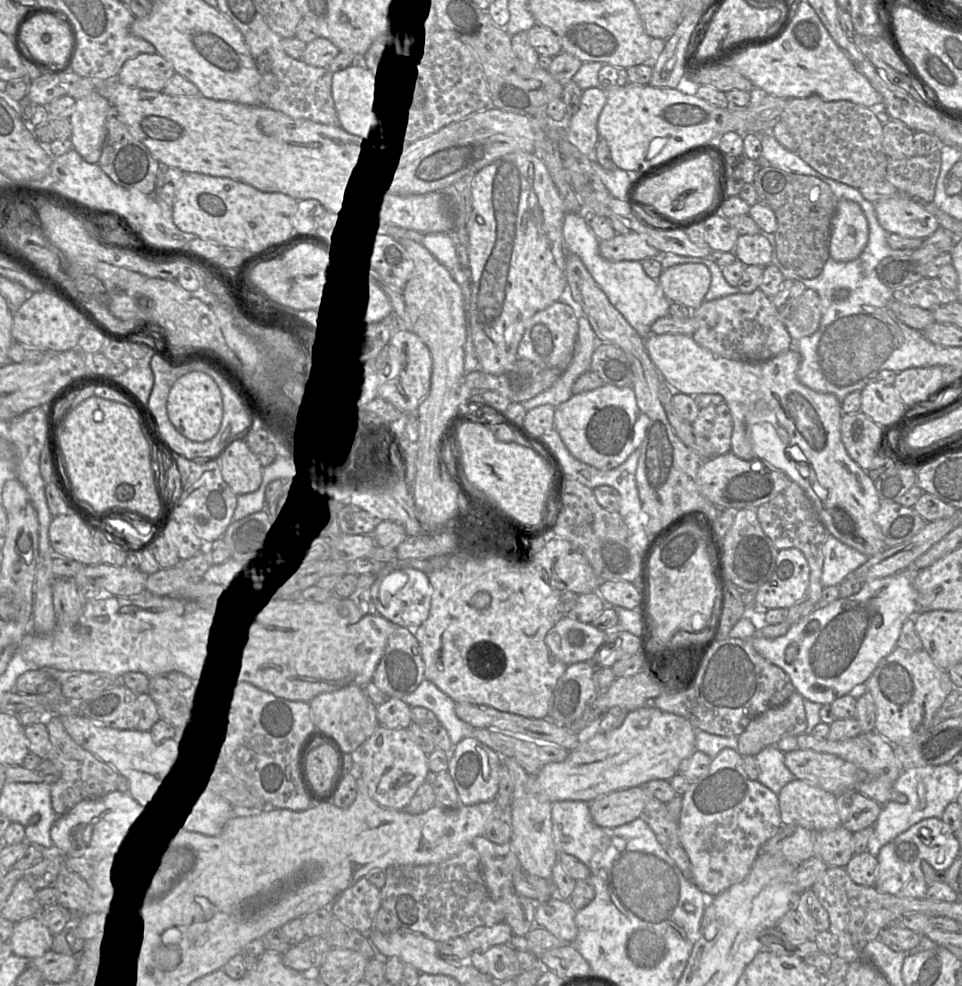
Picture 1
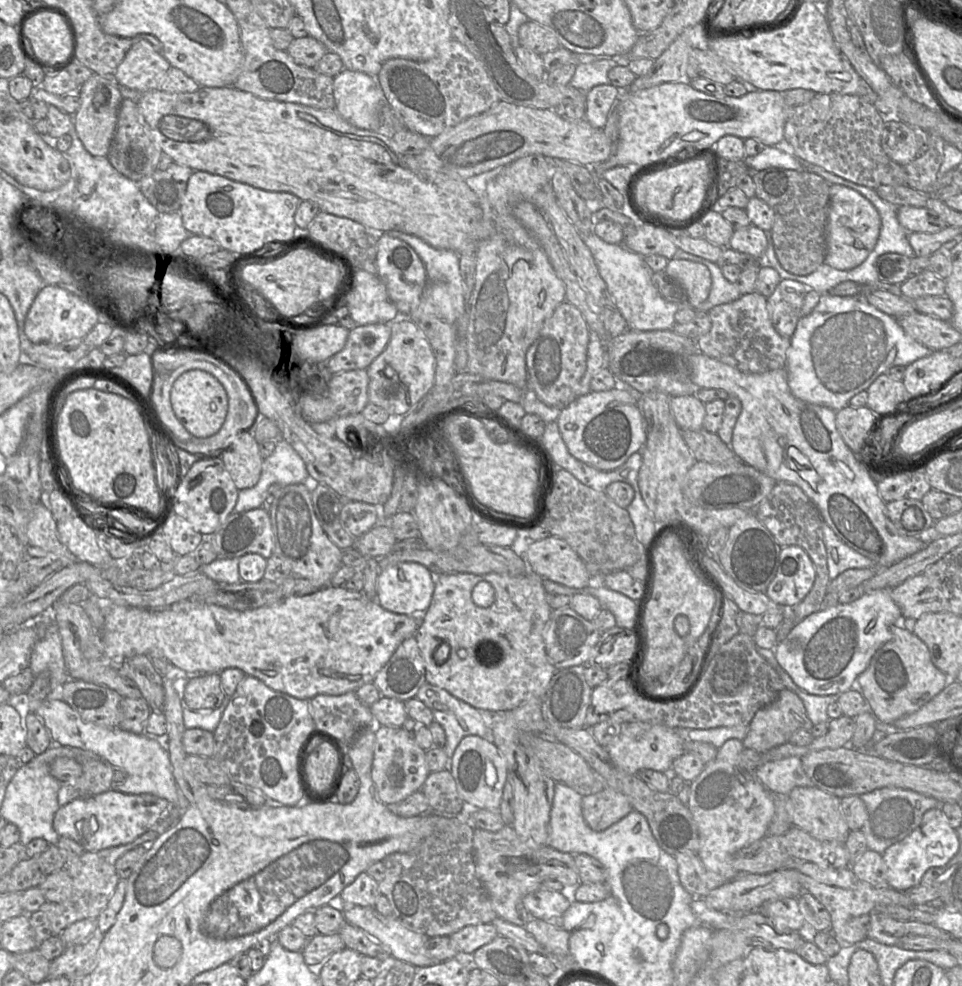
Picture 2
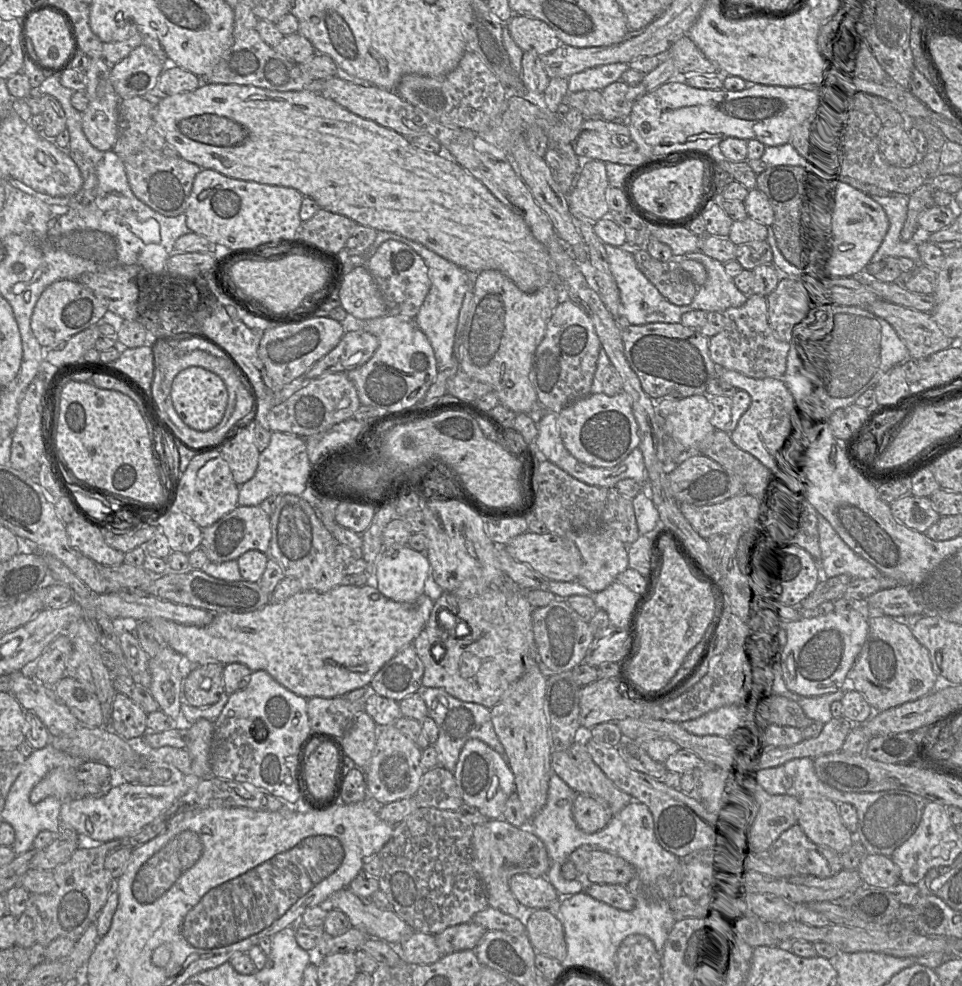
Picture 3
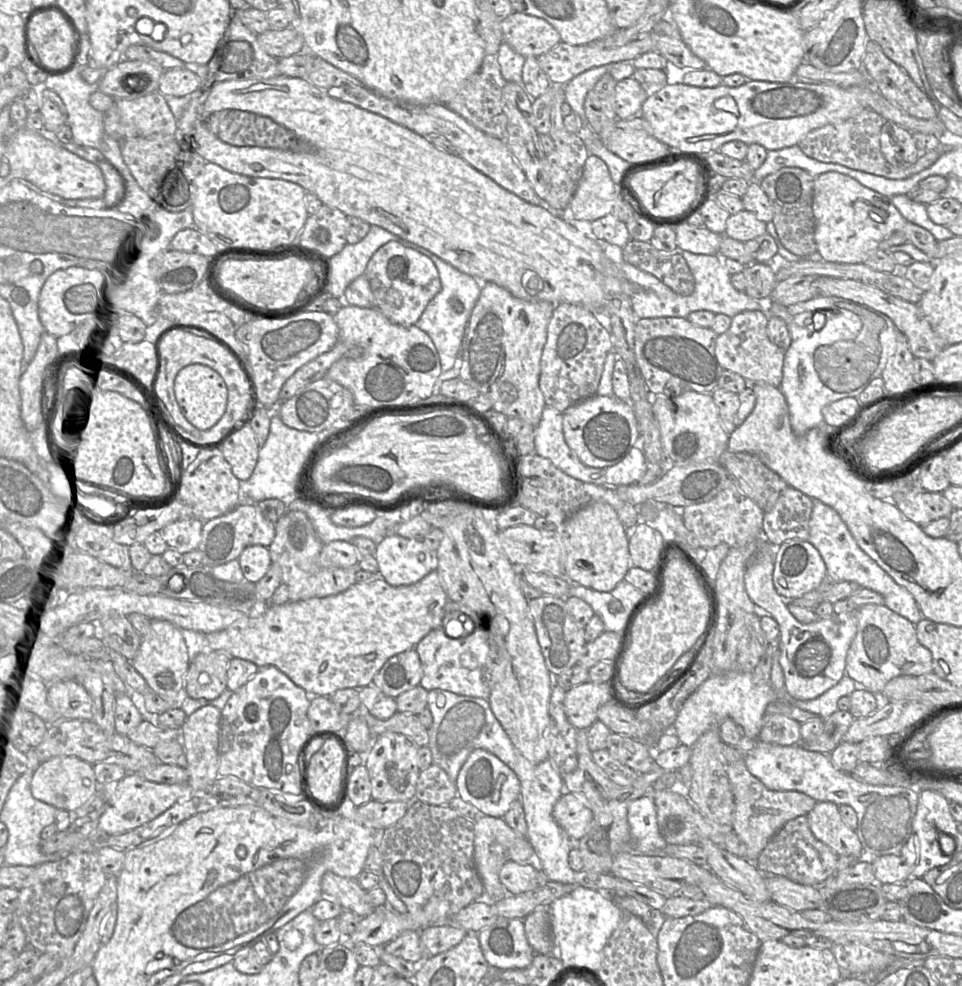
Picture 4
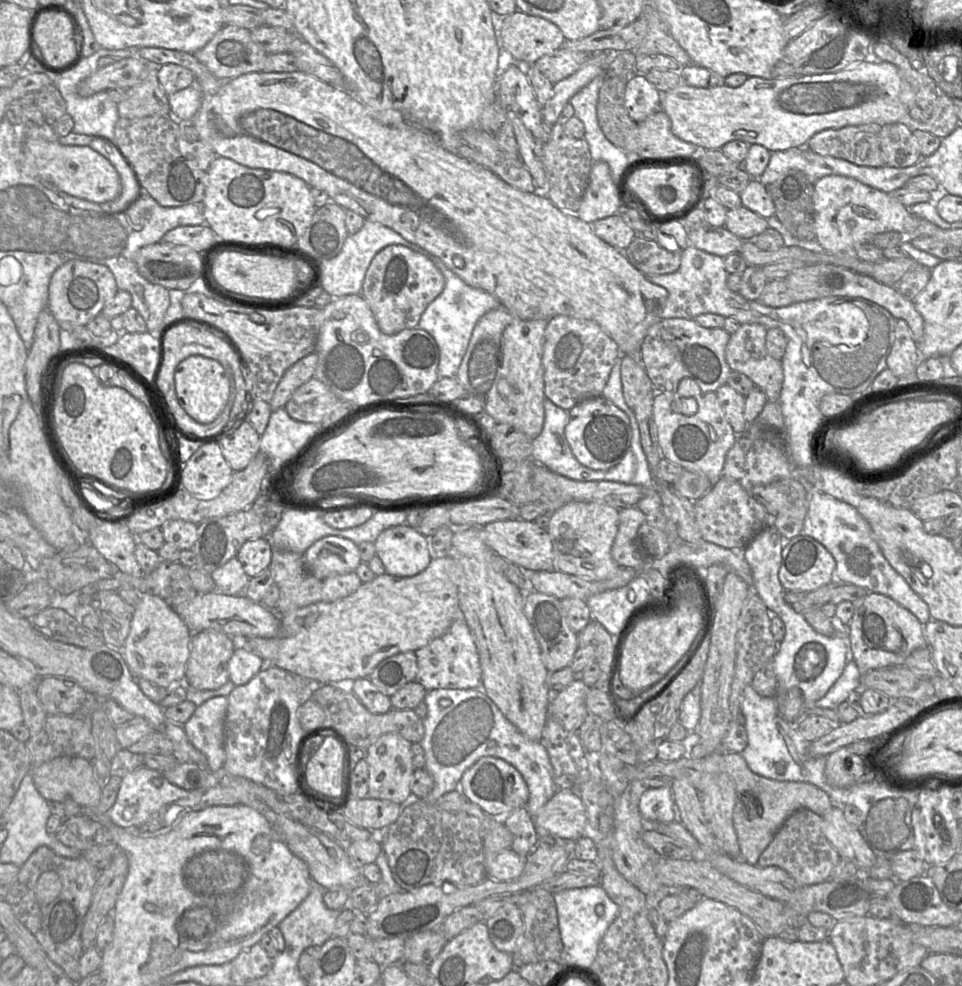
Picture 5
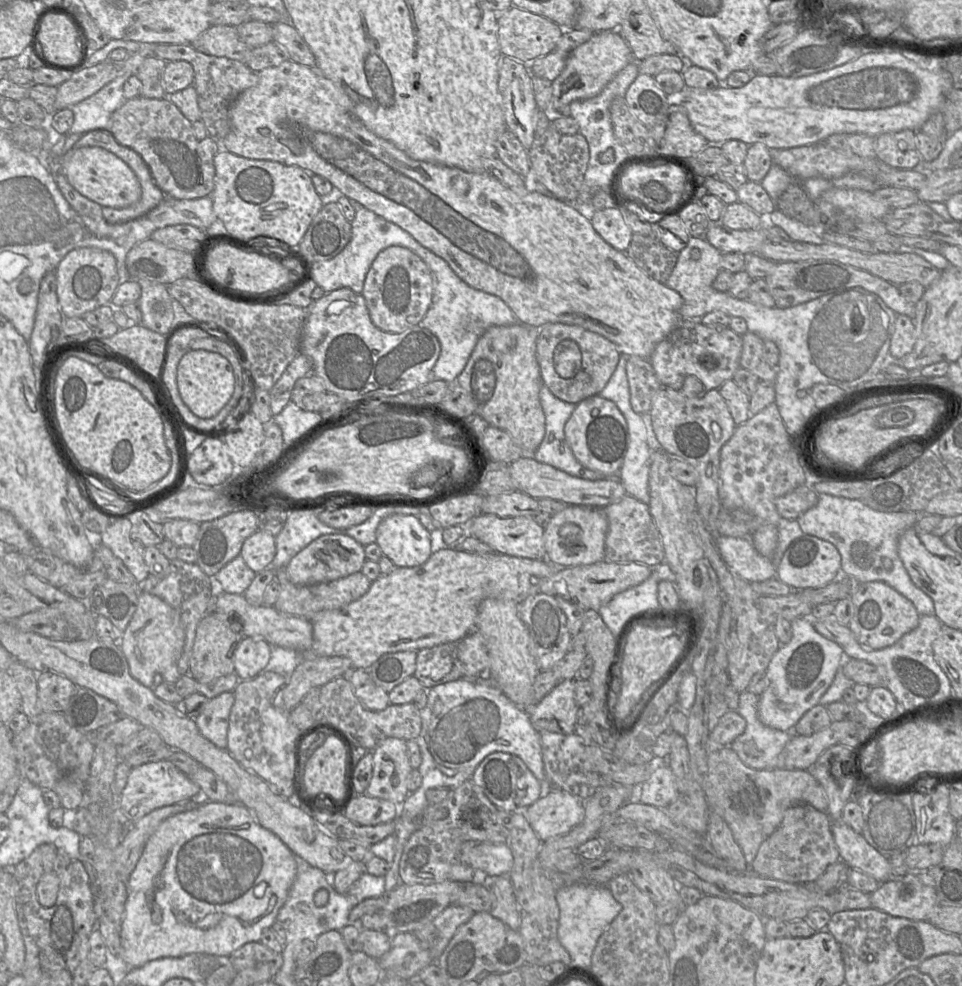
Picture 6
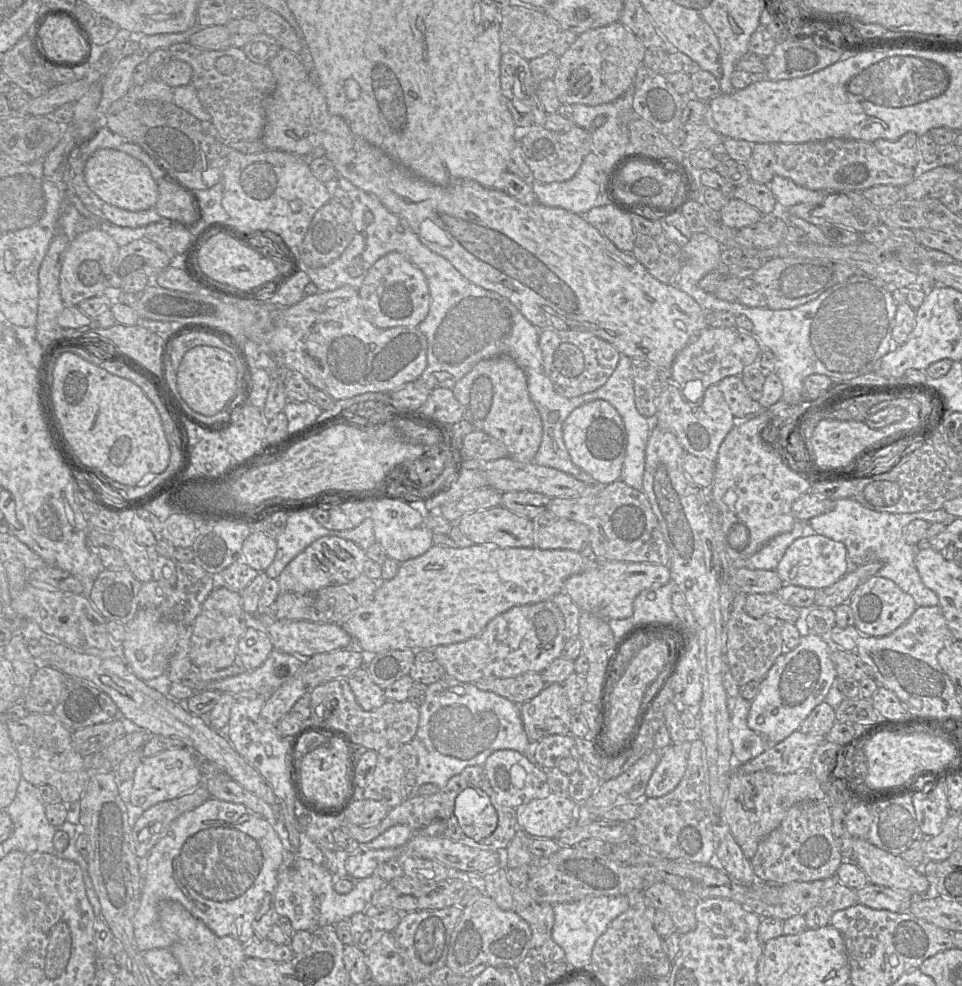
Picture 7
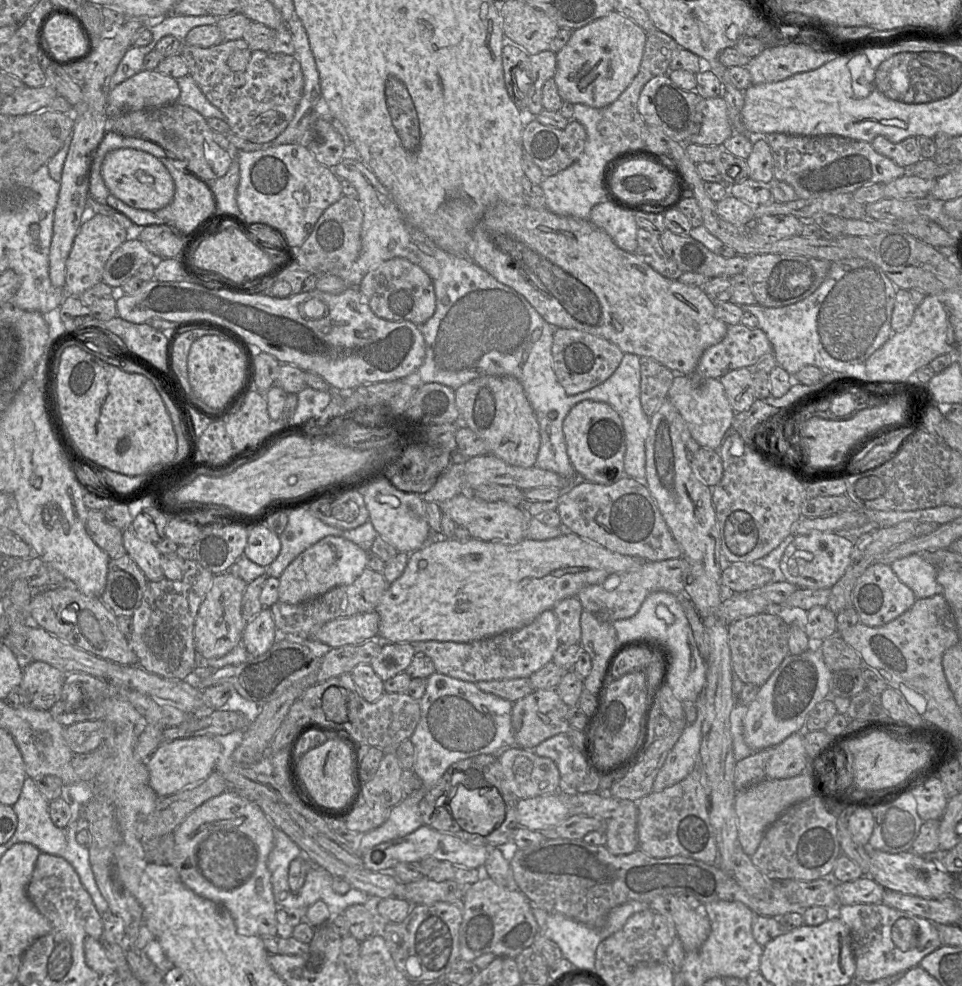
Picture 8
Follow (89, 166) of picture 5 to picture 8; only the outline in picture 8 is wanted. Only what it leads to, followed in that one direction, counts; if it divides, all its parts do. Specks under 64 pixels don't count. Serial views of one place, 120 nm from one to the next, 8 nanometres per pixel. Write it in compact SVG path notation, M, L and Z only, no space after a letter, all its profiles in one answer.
M123 148L109 152L103 160L101 175L111 195L136 209L157 211L174 198L175 185L168 169L159 159L144 151Z

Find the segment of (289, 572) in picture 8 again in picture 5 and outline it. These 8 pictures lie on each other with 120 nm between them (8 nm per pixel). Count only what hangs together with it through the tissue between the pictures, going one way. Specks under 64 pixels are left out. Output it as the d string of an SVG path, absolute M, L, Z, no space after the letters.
M335 535L317 540L303 553L305 569L318 579L355 572L361 562L358 545Z

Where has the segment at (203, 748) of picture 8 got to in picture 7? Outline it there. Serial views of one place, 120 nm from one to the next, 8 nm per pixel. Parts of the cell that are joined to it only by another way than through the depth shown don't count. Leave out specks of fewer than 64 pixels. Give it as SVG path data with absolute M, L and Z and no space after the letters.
M189 748L164 750L156 755L144 757L132 777L132 789L129 803L142 810L174 799L191 791L203 783L203 776L197 764L197 755Z

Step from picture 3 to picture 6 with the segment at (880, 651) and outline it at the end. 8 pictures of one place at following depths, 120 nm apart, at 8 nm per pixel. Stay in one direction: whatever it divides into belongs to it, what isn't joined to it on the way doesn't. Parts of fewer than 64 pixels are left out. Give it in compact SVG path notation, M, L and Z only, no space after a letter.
M884 582L856 584L850 600L853 616L848 627L863 647L872 650L889 647L919 624L920 616L913 603Z

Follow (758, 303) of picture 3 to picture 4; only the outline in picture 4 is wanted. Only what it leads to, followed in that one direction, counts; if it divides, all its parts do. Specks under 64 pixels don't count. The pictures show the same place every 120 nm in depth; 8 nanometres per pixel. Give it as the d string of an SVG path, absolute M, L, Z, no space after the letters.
M744 311L731 318L730 328L718 335L715 355L723 370L739 374L750 383L766 383L779 387L783 378L785 350L780 349L768 338L767 325L769 316L766 312Z

